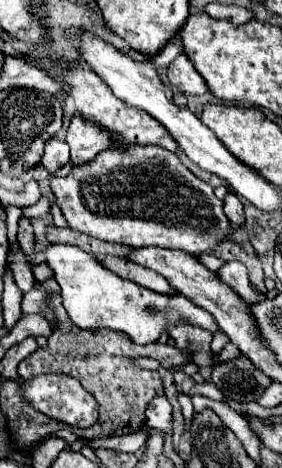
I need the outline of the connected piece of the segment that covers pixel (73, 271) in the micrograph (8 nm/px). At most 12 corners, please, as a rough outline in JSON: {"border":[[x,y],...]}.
{"border":[[45,250],[79,328],[155,342],[165,322],[217,330],[185,296],[163,296],[93,254]]}

